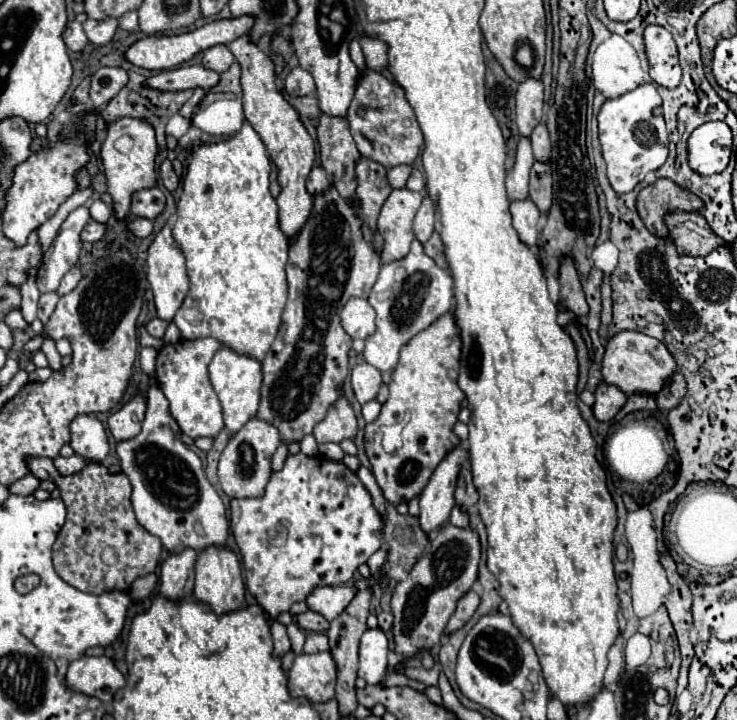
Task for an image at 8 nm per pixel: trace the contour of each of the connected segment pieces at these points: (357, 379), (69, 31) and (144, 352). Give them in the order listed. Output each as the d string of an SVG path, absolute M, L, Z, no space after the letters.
M362 362L352 368L352 390L360 404L374 400L380 384L382 384L380 372L374 366L370 366L368 362Z
M70 20L70 22L66 24L66 30L64 30L64 42L66 42L68 50L72 50L72 52L78 52L78 50L82 50L82 48L86 46L88 38L86 38L86 34L84 34L80 22Z
M142 348L140 350L140 364L146 374L154 374L154 358L156 358L156 348Z

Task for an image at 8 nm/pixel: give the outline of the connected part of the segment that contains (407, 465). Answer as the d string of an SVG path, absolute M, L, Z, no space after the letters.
M444 314L436 322L432 322L422 334L416 334L402 346L400 362L392 372L392 380L388 384L390 396L382 404L380 416L374 422L386 422L386 412L410 410L410 422L404 428L404 446L392 454L386 454L380 446L380 426L370 422L364 428L364 446L366 456L372 464L372 474L390 504L410 502L410 498L420 496L436 466L452 452L460 438L452 432L458 422L460 402L464 400L464 392L458 388L458 368L460 368L460 334L454 326L452 314Z

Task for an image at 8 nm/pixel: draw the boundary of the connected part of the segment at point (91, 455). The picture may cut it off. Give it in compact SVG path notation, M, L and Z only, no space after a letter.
M80 414L70 424L70 446L76 454L92 462L102 462L108 454L108 438L102 422L96 416Z

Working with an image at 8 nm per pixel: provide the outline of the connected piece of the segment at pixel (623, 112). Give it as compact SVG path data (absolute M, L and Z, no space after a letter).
M640 84L614 100L606 100L598 112L598 130L608 180L618 194L632 192L648 172L656 172L666 162L668 132L662 118L662 98L652 84Z

